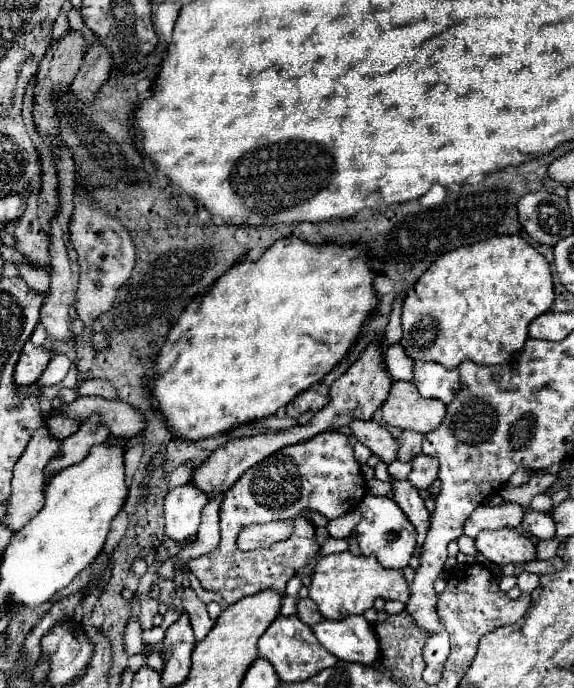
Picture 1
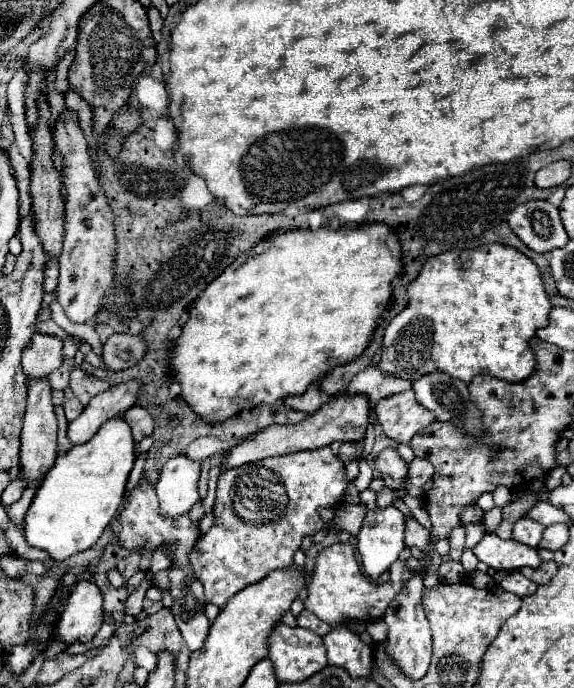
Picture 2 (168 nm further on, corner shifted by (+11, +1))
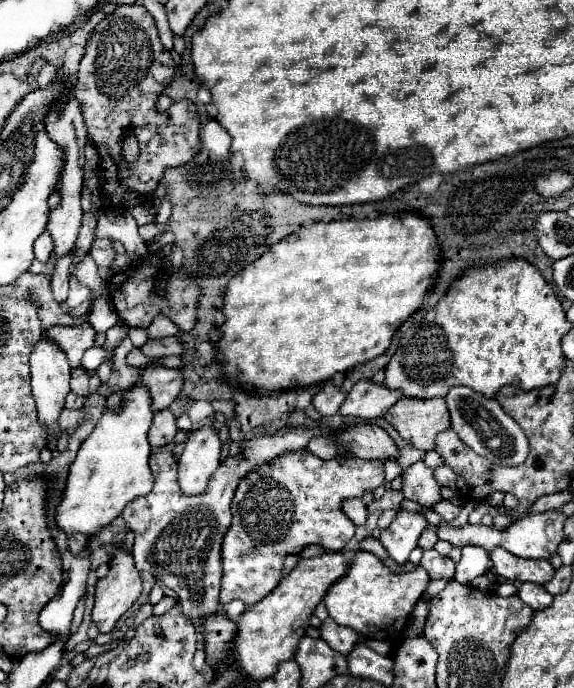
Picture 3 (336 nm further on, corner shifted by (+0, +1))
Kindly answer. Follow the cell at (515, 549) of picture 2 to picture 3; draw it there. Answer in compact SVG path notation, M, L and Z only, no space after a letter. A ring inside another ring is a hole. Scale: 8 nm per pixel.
M495 548L491 552L493 568L499 576L507 580L519 580L519 582L535 582L539 586L545 586L551 582L555 568L549 564L549 560L523 560L515 558L511 552L503 548Z

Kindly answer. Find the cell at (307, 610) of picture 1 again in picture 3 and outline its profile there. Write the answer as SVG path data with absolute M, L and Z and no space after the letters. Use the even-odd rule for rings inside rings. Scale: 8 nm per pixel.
M327 618L321 626L321 638L339 654L349 654L353 650L353 646L357 646L361 642L359 634L347 626L339 626L337 622L333 622L331 618Z

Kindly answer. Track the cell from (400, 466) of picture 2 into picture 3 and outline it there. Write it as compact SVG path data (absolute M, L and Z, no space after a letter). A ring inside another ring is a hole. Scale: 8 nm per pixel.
M415 462L403 474L403 494L407 500L433 508L441 500L441 486L425 462Z

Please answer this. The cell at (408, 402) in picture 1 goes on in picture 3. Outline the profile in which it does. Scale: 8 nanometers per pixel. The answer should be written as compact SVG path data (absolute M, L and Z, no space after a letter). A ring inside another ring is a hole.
M401 398L383 418L419 450L433 450L439 432L451 426L445 398L415 400Z

